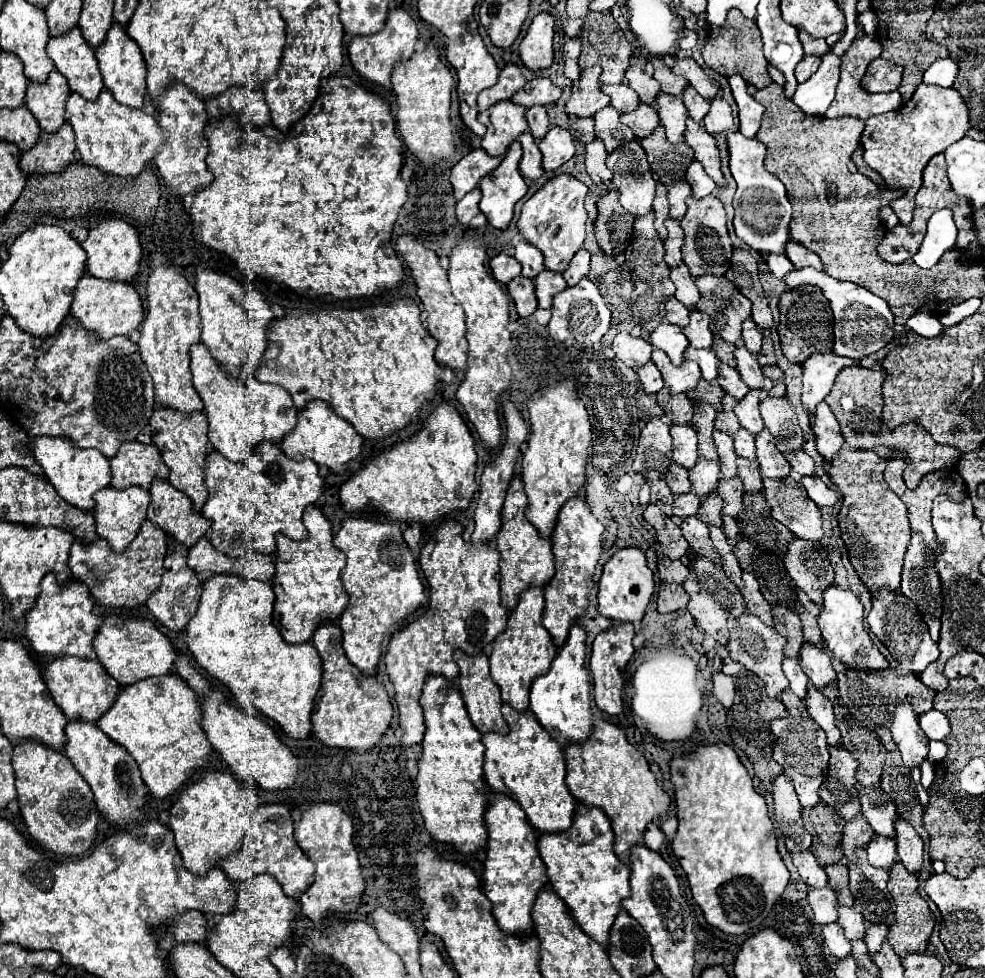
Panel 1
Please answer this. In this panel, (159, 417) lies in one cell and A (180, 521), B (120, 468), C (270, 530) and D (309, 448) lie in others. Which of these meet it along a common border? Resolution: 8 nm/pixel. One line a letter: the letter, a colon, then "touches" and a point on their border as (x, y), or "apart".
A: touches (185, 495)
B: touches (161, 459)
C: touches (204, 481)
D: apart

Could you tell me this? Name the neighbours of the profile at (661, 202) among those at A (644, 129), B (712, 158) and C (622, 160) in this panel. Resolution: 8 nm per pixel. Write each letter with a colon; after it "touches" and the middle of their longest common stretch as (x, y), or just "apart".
A: apart
B: apart
C: touches (654, 196)

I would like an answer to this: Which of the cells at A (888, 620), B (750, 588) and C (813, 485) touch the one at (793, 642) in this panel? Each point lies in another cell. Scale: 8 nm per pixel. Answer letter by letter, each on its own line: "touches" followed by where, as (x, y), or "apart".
A: apart
B: touches (772, 615)
C: apart

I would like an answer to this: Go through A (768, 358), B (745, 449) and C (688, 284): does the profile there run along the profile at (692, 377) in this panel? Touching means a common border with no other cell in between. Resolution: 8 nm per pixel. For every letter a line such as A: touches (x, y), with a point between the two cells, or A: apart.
A: apart
B: apart
C: apart

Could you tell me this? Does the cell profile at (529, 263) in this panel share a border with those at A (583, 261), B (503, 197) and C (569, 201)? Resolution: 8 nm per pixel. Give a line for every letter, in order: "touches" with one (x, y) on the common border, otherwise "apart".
A: apart
B: apart
C: touches (537, 249)

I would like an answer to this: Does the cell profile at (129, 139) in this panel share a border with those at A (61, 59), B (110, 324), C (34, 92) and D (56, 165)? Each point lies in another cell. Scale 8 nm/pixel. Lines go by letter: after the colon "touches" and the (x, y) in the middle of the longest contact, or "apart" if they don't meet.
A: touches (86, 97)
B: apart
C: touches (65, 107)
D: touches (73, 132)

